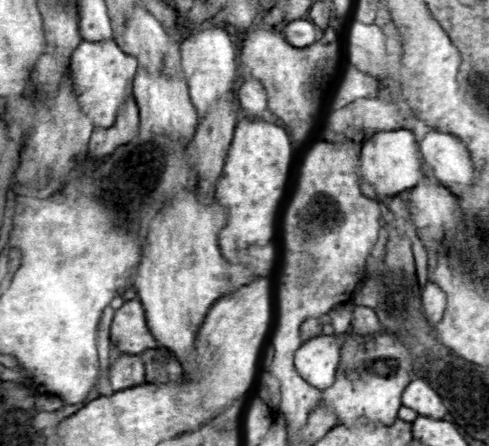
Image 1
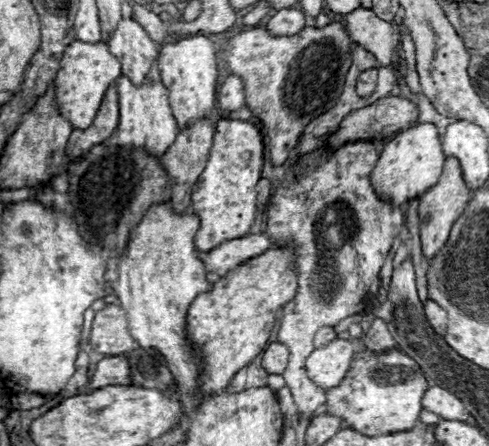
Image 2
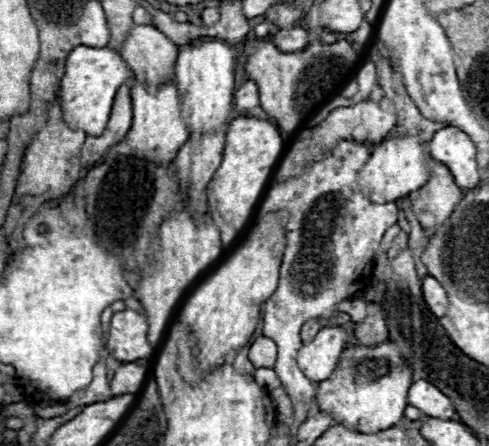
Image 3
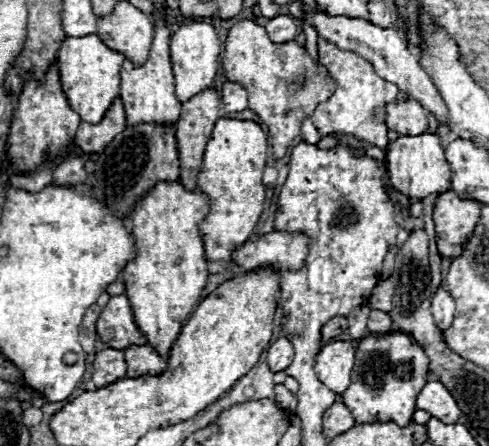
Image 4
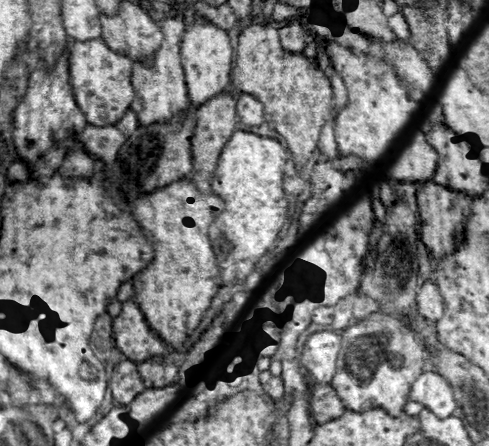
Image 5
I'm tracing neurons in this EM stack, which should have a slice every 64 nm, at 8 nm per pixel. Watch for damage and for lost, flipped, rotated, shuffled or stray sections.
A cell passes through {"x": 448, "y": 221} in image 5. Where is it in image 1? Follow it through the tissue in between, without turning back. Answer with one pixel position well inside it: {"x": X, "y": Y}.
{"x": 431, "y": 204}

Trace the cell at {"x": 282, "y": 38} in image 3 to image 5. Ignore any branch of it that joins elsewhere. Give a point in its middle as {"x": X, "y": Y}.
{"x": 293, "y": 37}

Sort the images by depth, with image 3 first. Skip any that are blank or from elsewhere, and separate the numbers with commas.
3, 2, 1, 4, 5

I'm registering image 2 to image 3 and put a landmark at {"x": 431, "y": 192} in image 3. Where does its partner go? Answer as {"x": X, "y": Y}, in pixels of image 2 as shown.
{"x": 438, "y": 193}

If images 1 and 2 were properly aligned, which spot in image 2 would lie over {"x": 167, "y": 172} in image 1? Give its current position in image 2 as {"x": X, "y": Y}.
{"x": 146, "y": 175}

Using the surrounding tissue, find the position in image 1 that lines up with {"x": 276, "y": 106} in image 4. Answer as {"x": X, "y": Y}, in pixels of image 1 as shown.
{"x": 299, "y": 111}

